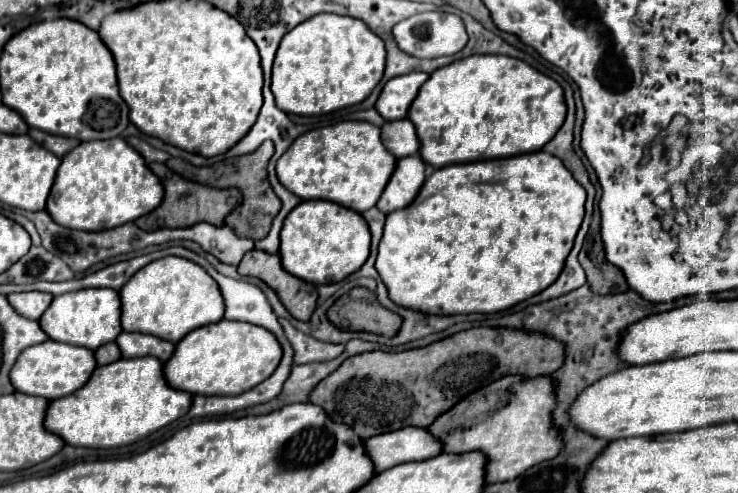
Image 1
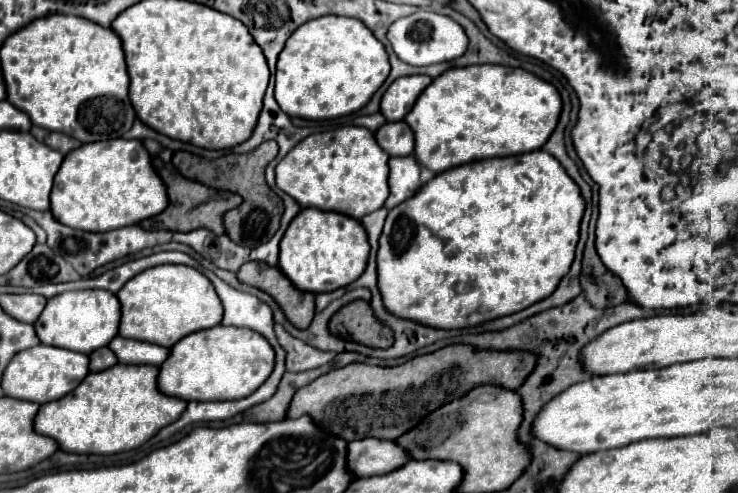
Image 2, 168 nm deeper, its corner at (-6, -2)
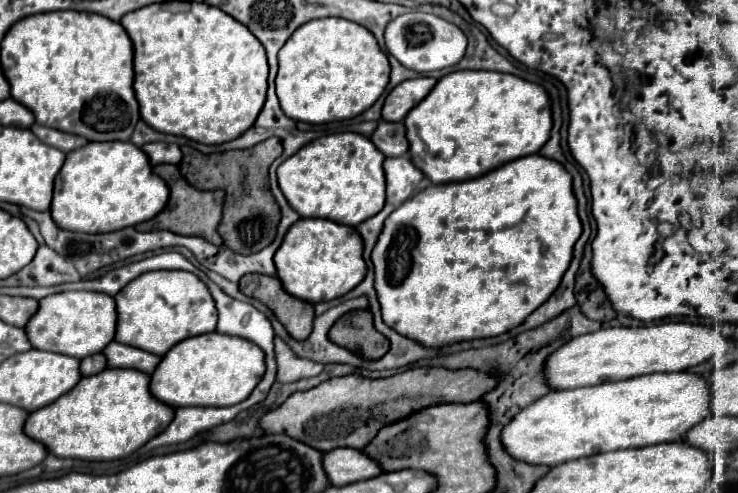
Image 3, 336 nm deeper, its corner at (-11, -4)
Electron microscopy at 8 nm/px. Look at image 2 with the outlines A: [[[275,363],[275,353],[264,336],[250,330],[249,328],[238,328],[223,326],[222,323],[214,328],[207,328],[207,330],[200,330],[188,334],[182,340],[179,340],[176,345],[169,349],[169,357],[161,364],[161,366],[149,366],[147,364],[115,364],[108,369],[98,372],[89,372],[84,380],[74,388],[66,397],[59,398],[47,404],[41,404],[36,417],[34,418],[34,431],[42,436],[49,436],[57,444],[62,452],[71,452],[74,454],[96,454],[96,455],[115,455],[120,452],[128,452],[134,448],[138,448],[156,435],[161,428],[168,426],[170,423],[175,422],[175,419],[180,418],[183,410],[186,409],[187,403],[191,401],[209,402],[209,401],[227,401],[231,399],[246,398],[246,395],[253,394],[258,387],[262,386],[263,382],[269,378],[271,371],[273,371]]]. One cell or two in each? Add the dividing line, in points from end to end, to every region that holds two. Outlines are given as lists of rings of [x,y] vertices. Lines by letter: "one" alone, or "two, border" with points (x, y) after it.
A: two, border (159, 367), (156, 386), (163, 393), (180, 397), (187, 402)

